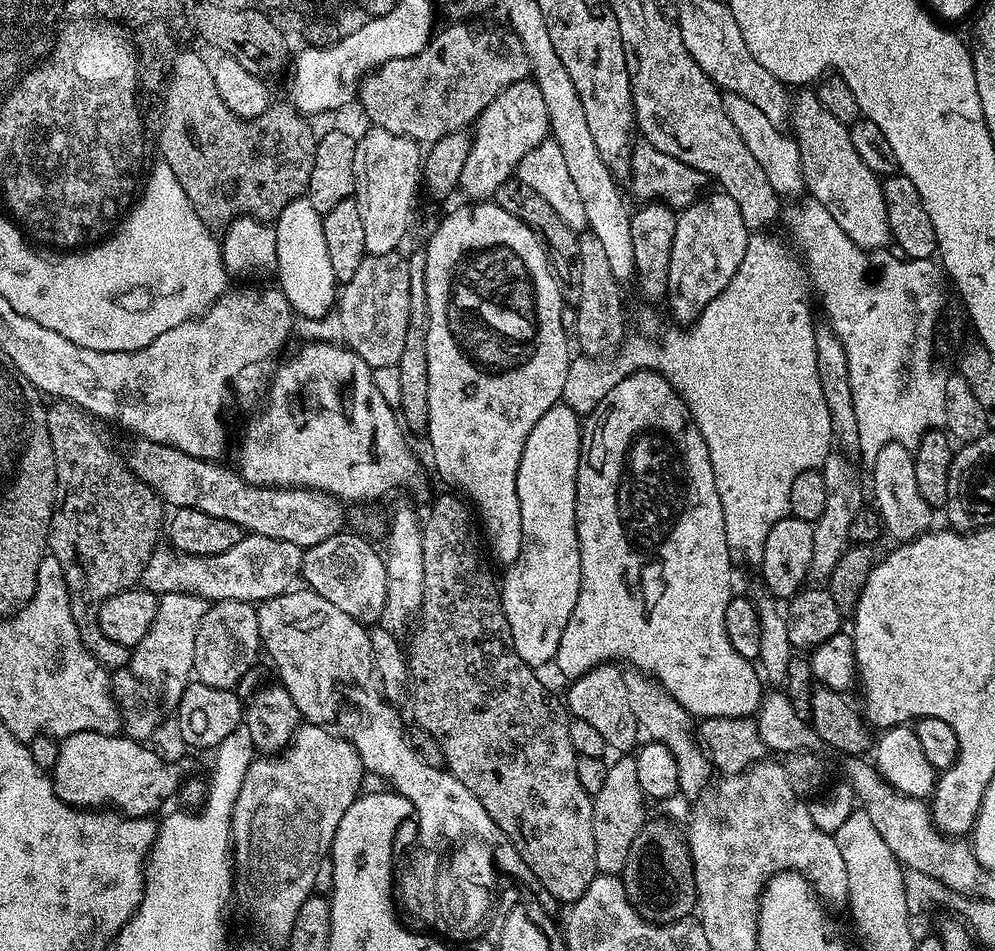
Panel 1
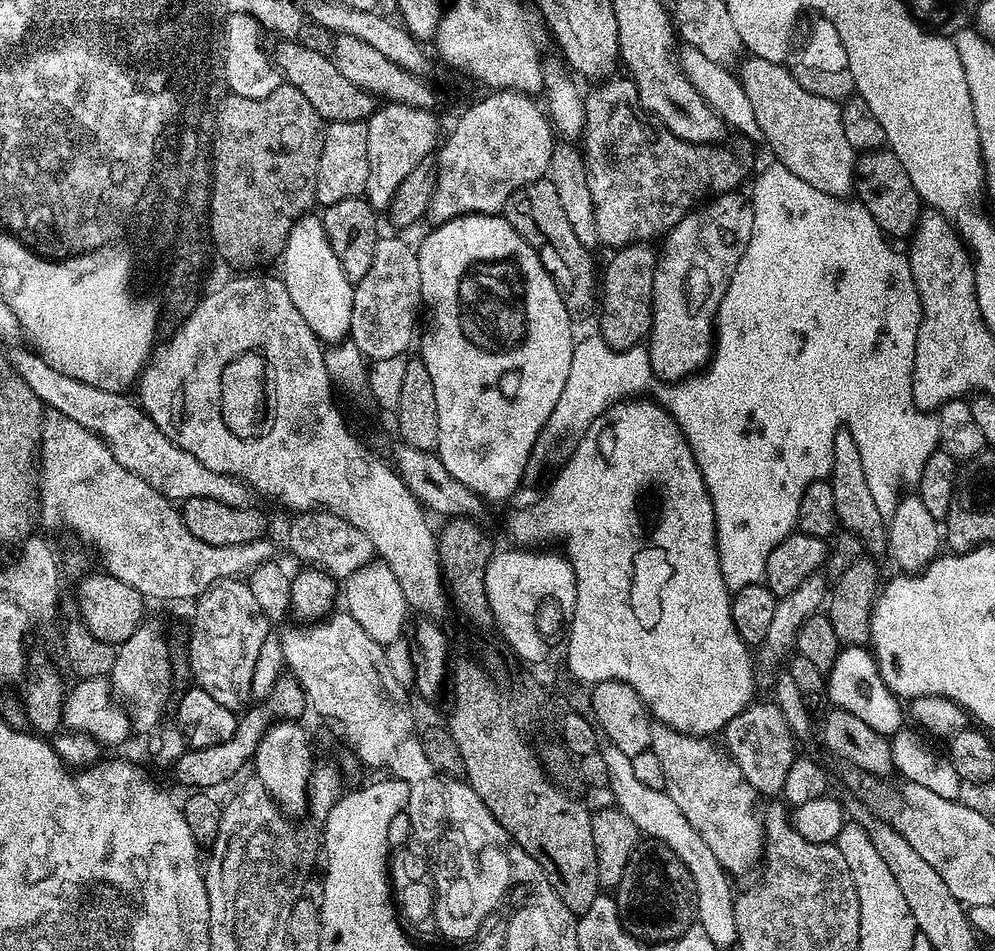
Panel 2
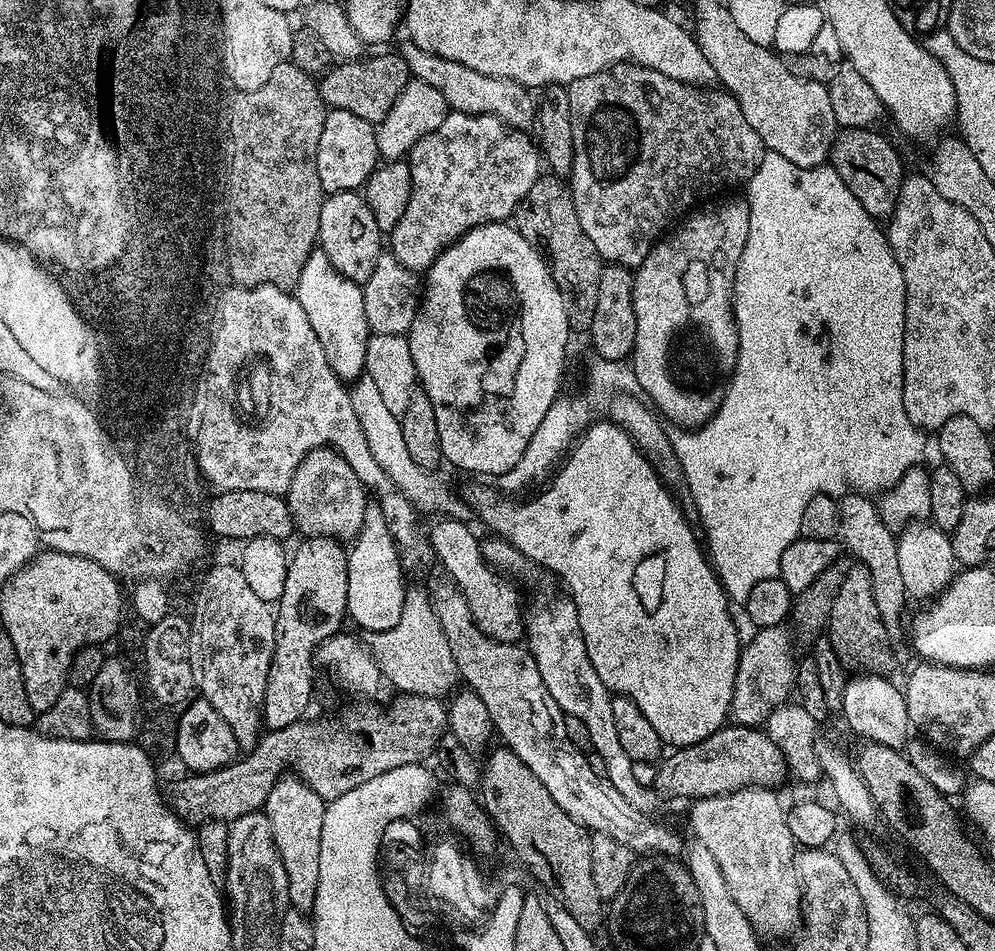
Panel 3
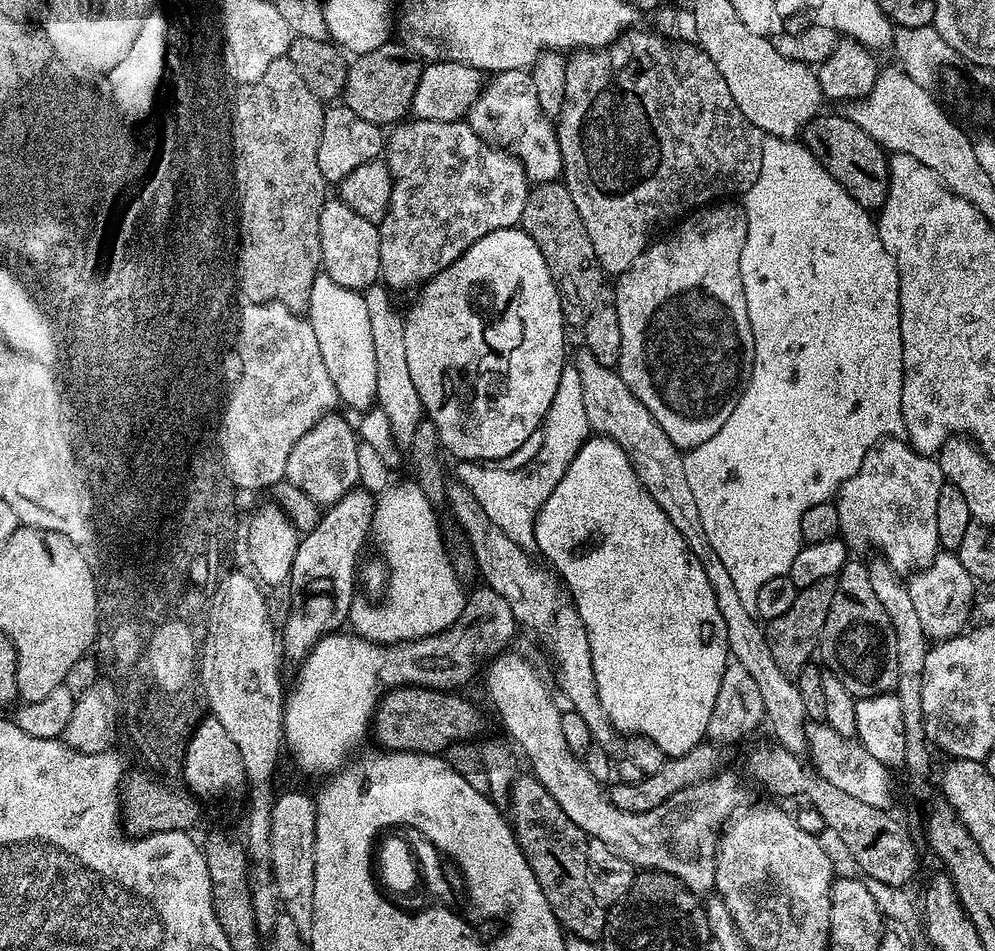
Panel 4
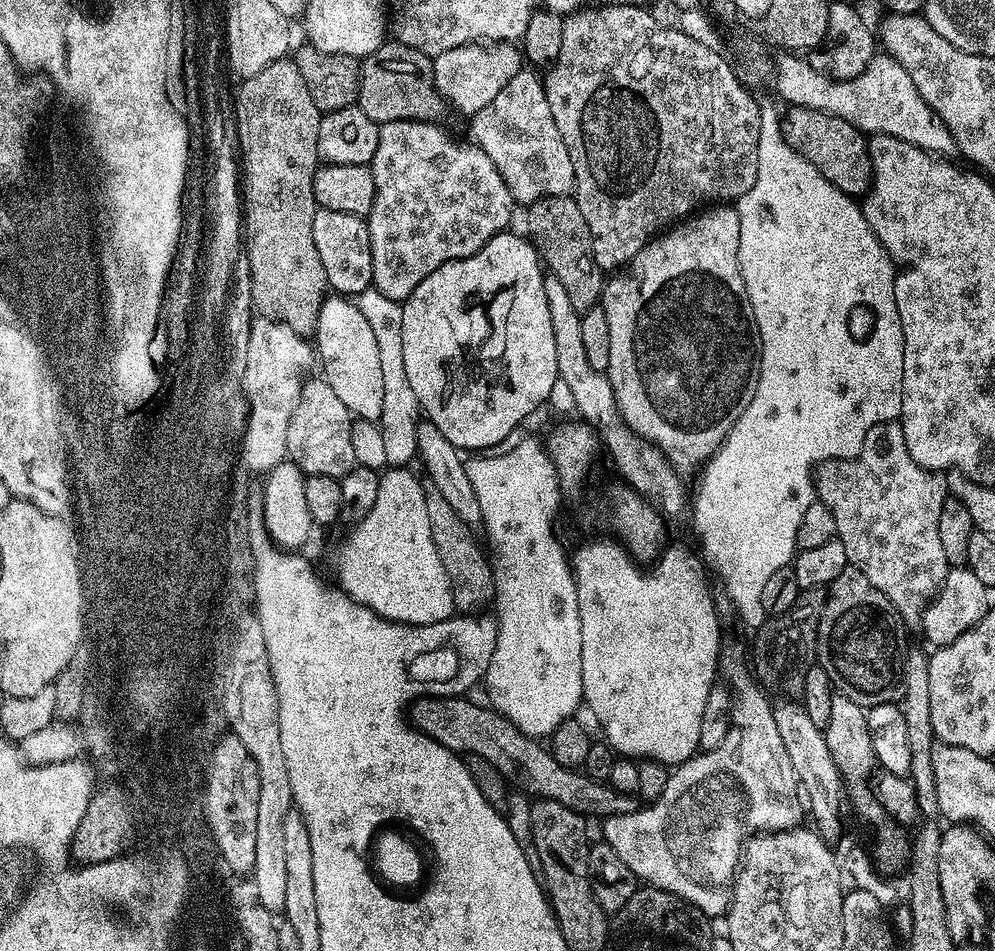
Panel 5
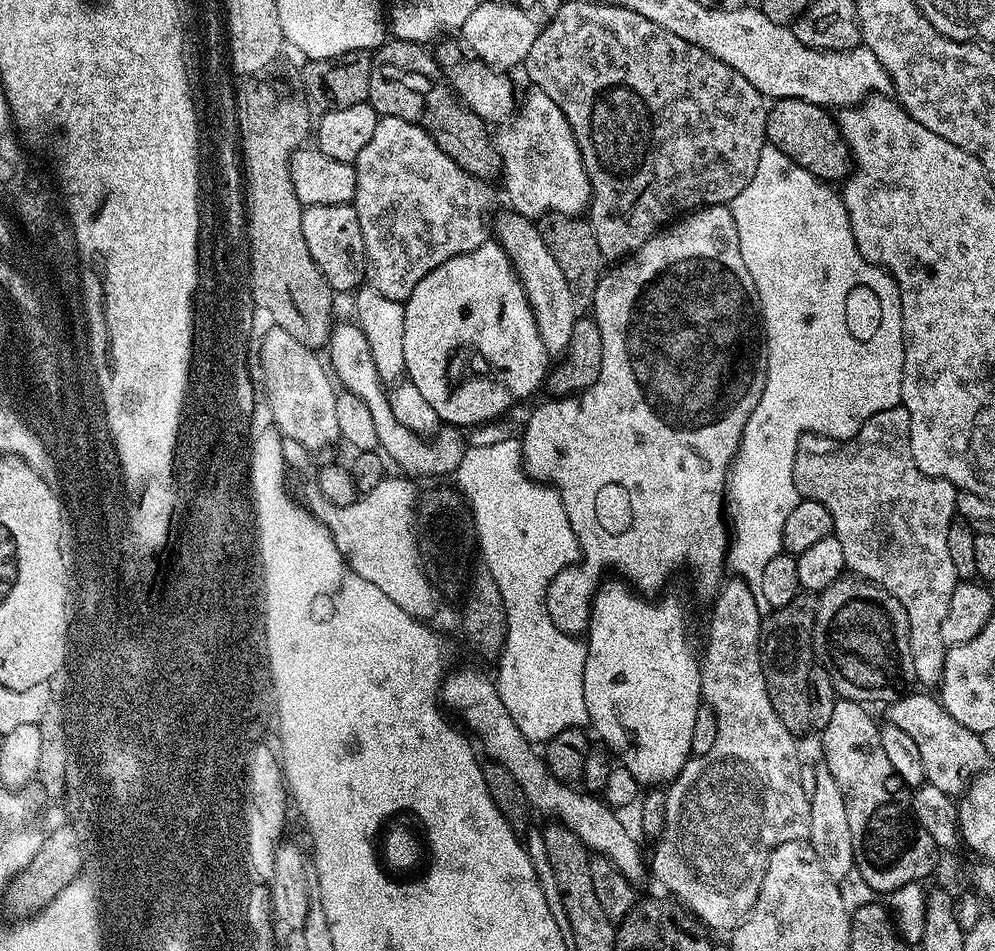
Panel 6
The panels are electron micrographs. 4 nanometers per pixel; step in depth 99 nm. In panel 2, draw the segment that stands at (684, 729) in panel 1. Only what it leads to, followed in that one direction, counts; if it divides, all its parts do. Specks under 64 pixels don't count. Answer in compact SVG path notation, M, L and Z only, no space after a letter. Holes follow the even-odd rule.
M659 722L653 723L650 730L652 743L650 750L658 754L658 763L662 766L664 778L664 791L670 794L670 798L674 798L678 810L686 814L686 822L690 822L690 826L694 826L694 830L702 834L702 842L710 846L710 851L714 853L714 858L718 858L724 871L736 877L750 871L755 864L757 867L761 863L764 850L764 826L758 808L756 812L756 799L758 799L756 788L743 776L742 770L729 757L728 752L722 750L721 745L719 743L716 745L714 741L715 739L706 736L691 736L679 732Z

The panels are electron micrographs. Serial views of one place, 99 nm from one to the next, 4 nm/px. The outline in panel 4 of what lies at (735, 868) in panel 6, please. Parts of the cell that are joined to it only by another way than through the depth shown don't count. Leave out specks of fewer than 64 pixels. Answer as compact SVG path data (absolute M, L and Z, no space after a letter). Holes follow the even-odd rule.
M498 657L489 666L488 673L484 676L484 684L488 687L488 696L492 699L492 704L496 707L505 730L512 735L511 743L524 751L524 756L532 767L529 768L531 775L535 776L538 782L542 782L546 790L550 790L550 798L554 798L554 802L562 806L566 818L570 818L574 826L582 829L585 836L606 842L606 846L610 846L615 852L620 852L622 858L629 860L637 869L665 872L678 878L691 892L705 894L704 892L711 893L715 889L718 843L716 831L721 827L722 822L727 821L745 803L744 792L740 789L734 773L730 772L727 776L713 774L707 780L686 786L674 793L669 800L662 802L660 806L654 806L654 810L645 812L618 810L618 806L614 806L614 802L608 800L607 791L603 787L600 789L595 774L583 764L585 761L575 756L570 746L566 746L566 738L562 735L561 705L558 706L552 701L552 696L548 693L548 688L539 674L522 657Z

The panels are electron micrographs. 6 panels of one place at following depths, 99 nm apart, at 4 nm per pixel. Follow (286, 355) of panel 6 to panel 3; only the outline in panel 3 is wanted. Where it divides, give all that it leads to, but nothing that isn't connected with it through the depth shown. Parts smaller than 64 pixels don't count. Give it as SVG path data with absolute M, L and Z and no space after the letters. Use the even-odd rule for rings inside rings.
M325 446L307 452L294 470L294 478L286 493L286 501L300 536L330 536L341 542L351 541L364 527L366 489L350 470L350 462L335 448Z

